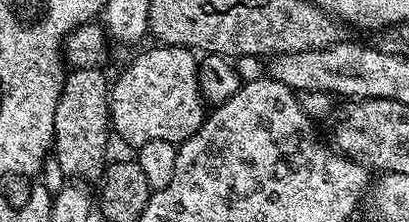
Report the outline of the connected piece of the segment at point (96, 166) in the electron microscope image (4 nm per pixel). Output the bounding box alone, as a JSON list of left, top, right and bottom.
[53,68,112,181]

